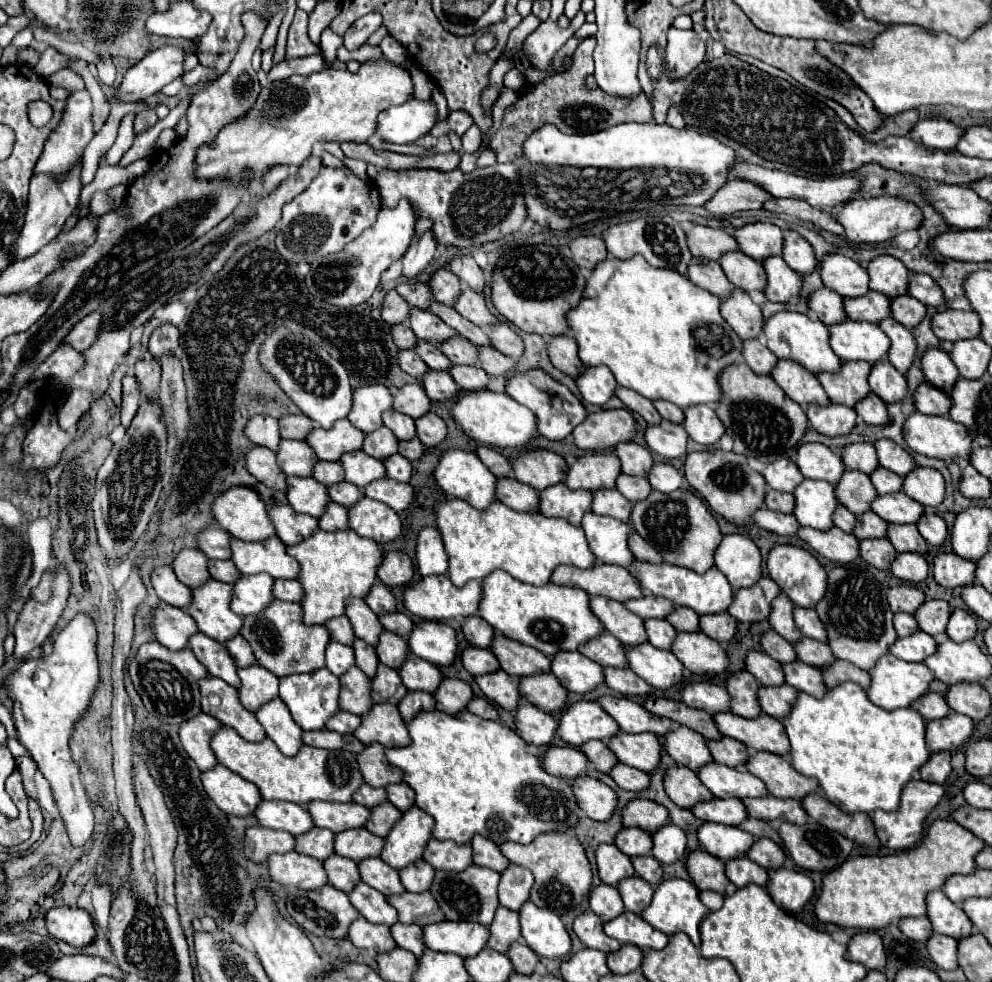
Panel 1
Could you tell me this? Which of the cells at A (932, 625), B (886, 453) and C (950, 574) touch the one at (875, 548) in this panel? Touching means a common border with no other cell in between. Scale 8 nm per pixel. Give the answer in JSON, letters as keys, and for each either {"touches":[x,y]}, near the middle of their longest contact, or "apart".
{"A":"apart","B":"apart","C":"apart"}

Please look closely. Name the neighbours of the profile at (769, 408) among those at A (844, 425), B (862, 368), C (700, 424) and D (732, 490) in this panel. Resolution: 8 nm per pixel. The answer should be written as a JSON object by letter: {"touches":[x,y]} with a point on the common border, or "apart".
{"A":{"touches":[806,416]},"B":"apart","C":{"touches":[719,419]},"D":{"touches":[740,453]}}

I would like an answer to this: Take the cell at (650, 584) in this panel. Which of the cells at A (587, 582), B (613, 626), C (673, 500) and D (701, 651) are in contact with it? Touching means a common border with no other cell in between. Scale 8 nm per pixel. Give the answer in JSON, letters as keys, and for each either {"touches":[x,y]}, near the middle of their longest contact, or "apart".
{"A":{"touches":[635,580]},"B":"apart","C":{"touches":[687,567]},"D":"apart"}

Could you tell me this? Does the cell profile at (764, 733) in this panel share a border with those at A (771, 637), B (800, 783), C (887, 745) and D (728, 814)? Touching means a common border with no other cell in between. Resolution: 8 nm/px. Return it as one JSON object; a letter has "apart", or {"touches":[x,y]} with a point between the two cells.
{"A":"apart","B":{"touches":[769,752]},"C":{"touches":[786,736]},"D":"apart"}

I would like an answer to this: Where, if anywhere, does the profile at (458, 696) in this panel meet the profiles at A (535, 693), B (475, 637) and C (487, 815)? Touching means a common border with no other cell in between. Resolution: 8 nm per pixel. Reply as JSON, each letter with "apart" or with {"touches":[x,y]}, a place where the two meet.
{"A":"apart","B":"apart","C":{"touches":[448,712]}}

